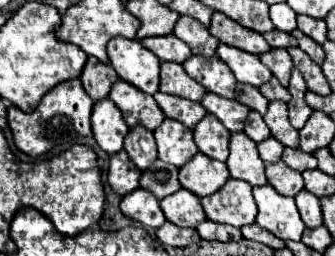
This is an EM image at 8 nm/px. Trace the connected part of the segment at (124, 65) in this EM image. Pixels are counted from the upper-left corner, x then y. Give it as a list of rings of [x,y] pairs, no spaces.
[[[116,36],[108,42],[108,58],[118,76],[146,94],[158,92],[160,62],[138,40]]]

